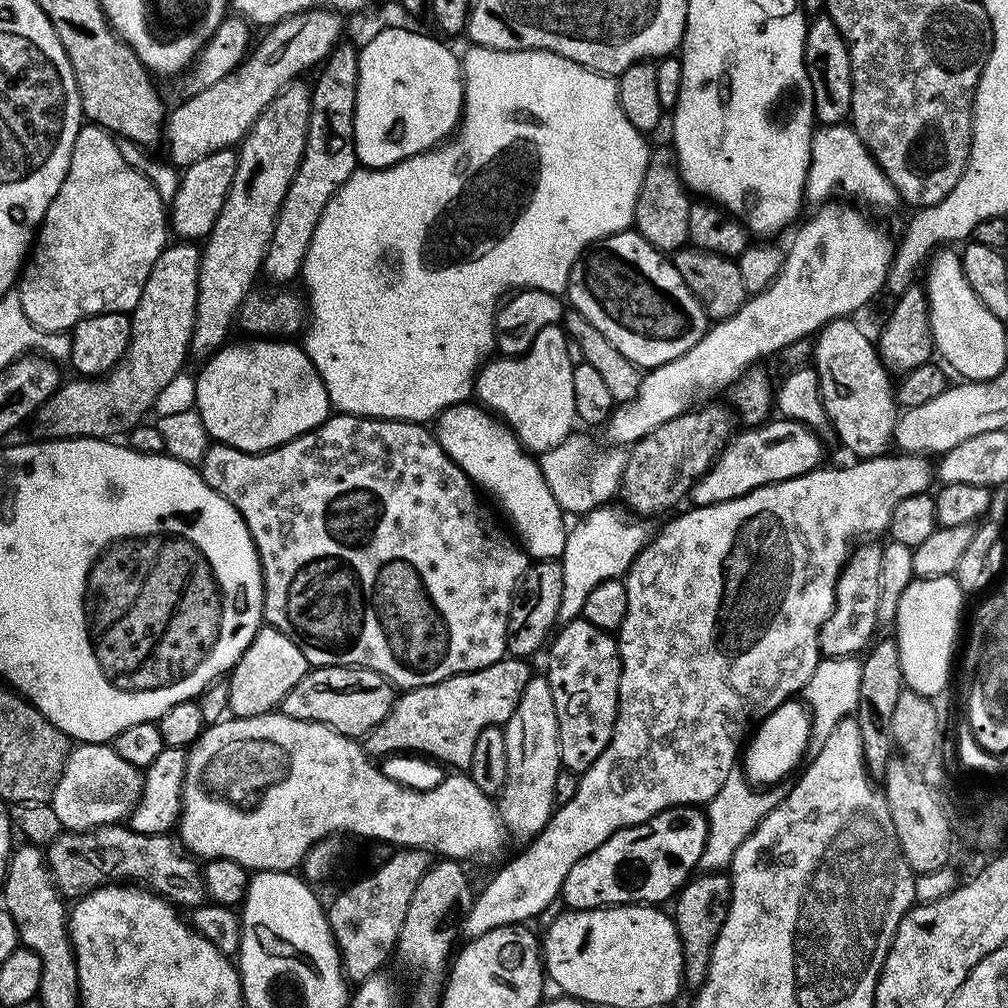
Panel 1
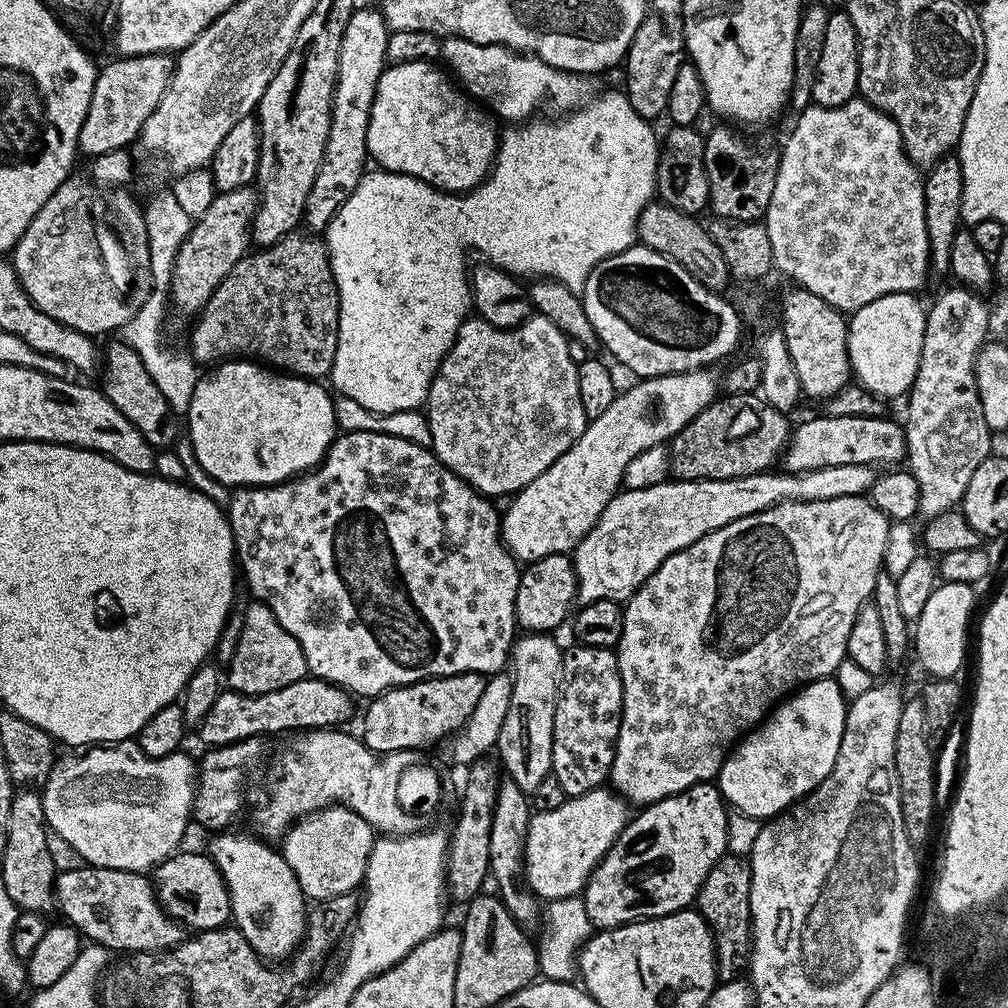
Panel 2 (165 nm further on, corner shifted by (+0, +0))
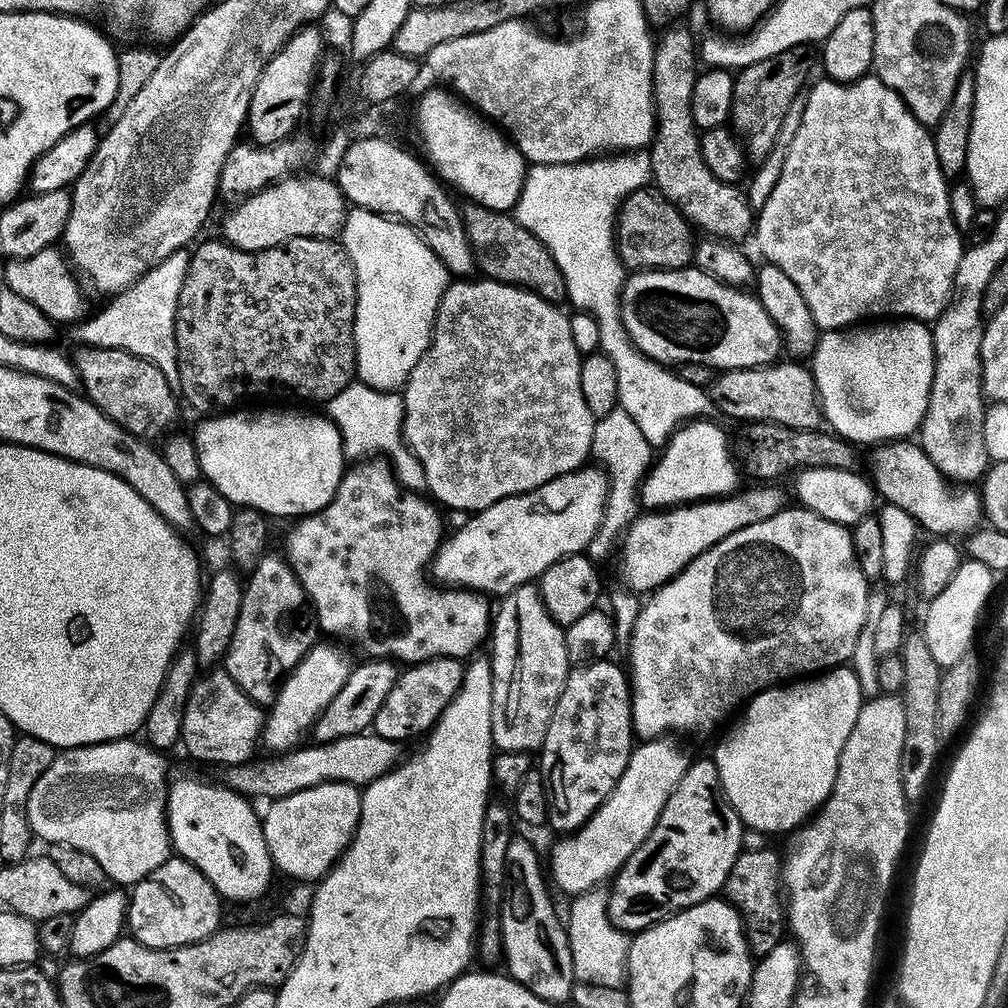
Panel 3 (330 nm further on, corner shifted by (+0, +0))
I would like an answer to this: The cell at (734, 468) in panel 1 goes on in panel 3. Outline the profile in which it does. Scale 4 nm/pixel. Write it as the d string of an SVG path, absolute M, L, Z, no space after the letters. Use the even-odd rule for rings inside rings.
M908 438L889 440L875 445L871 452L870 480L879 499L902 506L902 510L906 510L906 514L910 514L923 531L925 528L932 532L928 534L936 538L964 538L981 527L985 515L979 491L972 486L960 486L955 496L952 493L953 485L936 469L934 462L930 462L919 443Z

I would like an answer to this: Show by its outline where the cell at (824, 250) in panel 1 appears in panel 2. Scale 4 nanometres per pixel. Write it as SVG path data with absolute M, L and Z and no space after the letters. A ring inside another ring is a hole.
M697 370L695 372L675 372L669 376L649 376L647 378L640 378L635 381L636 385L633 388L628 388L621 391L614 398L614 402L610 402L609 408L602 414L598 414L598 418L589 420L587 426L584 428L584 432L578 438L578 442L574 442L574 446L570 446L570 450L566 450L566 454L562 454L562 458L555 460L549 468L542 470L542 474L538 474L538 478L534 478L534 482L530 482L524 488L521 488L519 492L515 493L511 497L508 509L503 509L502 519L500 521L500 534L503 539L504 545L508 548L509 552L516 557L520 562L531 562L542 558L543 556L549 556L550 554L558 554L559 552L568 554L575 550L582 542L588 531L595 526L598 522L599 516L605 510L607 504L621 491L622 481L627 477L628 464L642 451L646 451L651 447L658 447L660 445L667 445L671 441L673 436L677 436L678 433L683 430L684 427L693 420L701 410L717 399L718 396L718 380L717 377L711 376L711 371Z

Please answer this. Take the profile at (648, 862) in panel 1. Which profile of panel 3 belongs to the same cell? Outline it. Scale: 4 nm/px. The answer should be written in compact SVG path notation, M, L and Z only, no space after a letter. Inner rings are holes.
M693 759L689 763L687 770L682 774L678 786L674 786L674 794L670 794L666 806L662 806L662 814L658 814L658 822L654 826L654 830L650 830L650 834L642 842L642 846L638 846L638 850L634 850L634 854L630 854L630 858L626 858L626 862L620 867L620 871L616 873L614 879L611 881L610 891L608 892L608 913L612 921L620 928L623 928L625 932L635 934L644 928L651 928L653 924L664 920L674 912L680 911L681 908L689 908L695 904L701 904L704 900L713 899L723 889L726 878L730 874L730 866L734 866L734 862L740 856L744 846L742 842L744 830L745 825L741 824L740 816L734 810L734 806L730 806L730 802L722 790L722 782L718 778L718 766L716 765L715 759Z

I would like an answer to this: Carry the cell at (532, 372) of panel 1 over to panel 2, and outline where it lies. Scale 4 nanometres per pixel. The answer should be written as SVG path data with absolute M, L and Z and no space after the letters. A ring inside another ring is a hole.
M532 314L516 328L495 328L490 322L481 318L469 318L458 330L456 341L444 355L444 361L436 371L436 376L432 379L432 385L428 391L426 409L428 408L428 428L432 431L430 447L436 457L455 476L465 480L480 495L489 498L511 497L530 482L534 482L534 478L538 478L538 474L542 474L542 470L549 468L555 460L562 458L562 454L566 454L566 450L570 450L570 446L574 446L574 442L578 442L578 438L583 434L589 418L586 410L582 410L582 398L578 395L578 370L576 364L570 360L568 342L568 337L562 330L558 330L558 326L554 326L554 322L550 322L539 314Z

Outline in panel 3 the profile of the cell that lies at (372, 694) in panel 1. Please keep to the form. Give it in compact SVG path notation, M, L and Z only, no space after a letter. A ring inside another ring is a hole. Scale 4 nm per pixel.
M208 670L192 685L192 693L186 702L186 714L182 714L182 730L180 731L180 744L196 760L205 760L208 764L247 764L253 759L256 744L261 743L264 734L266 712L261 705L255 704L251 698L239 688L230 678L230 674L223 670Z

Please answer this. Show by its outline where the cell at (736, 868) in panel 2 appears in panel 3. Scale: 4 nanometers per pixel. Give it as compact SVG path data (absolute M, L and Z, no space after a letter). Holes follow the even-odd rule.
M769 846L762 850L743 850L739 858L730 866L730 874L726 878L722 892L729 904L736 907L736 913L744 922L744 933L748 948L753 957L759 958L770 954L774 946L786 940L786 900L782 895L782 856L776 853L775 847Z

